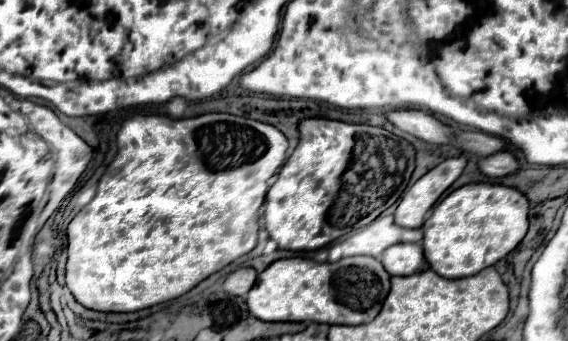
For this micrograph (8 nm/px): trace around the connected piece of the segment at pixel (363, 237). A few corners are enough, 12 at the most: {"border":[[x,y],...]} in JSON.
{"border":[[393,214],[354,228],[329,245],[329,262],[379,258],[399,242],[421,242],[421,228],[401,228]]}

